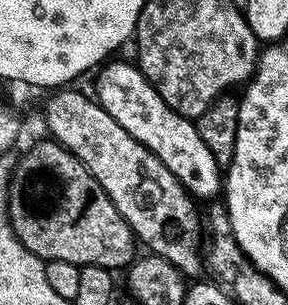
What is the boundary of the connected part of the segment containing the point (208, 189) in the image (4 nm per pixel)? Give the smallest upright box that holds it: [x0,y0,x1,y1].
[95,59,221,198]

